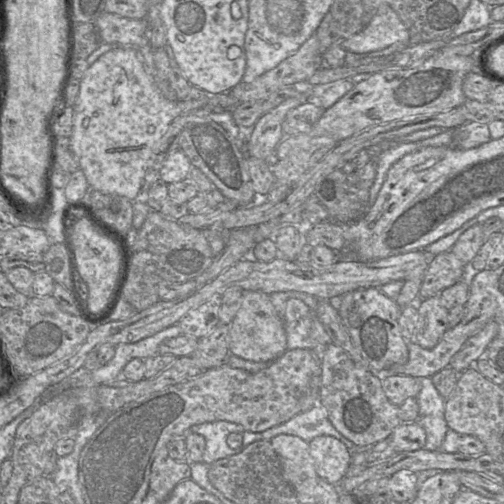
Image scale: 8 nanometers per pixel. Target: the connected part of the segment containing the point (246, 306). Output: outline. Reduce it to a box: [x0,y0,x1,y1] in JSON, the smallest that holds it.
[228,291,287,362]

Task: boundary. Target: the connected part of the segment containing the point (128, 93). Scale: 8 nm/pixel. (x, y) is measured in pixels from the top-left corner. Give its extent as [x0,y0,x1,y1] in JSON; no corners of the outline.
[69,47,241,201]

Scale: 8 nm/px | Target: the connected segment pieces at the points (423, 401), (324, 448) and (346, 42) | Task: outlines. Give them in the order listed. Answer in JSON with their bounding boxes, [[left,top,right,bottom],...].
[[417,377,449,451],[309,435,353,485],[340,5,410,54]]

